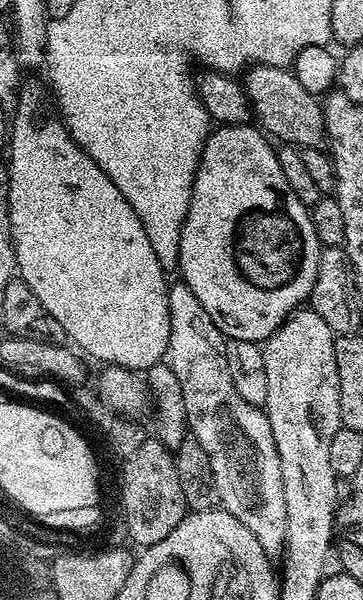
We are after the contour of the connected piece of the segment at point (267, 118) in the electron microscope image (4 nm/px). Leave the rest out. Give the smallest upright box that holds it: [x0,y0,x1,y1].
[241,63,326,148]

